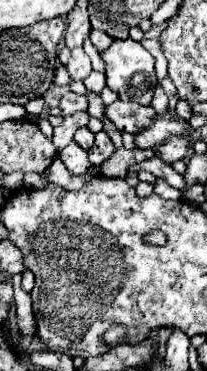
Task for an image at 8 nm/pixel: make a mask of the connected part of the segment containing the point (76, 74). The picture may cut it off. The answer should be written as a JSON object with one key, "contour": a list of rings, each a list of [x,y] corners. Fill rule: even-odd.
{"contour":[[[75,48],[71,52],[71,58],[69,62],[65,64],[67,72],[69,72],[69,78],[71,82],[77,82],[77,80],[85,80],[85,76],[91,72],[91,60],[89,56],[85,56],[85,50],[83,48]]]}

